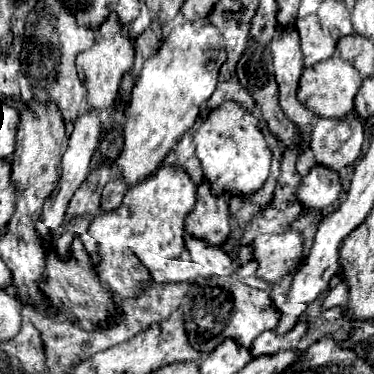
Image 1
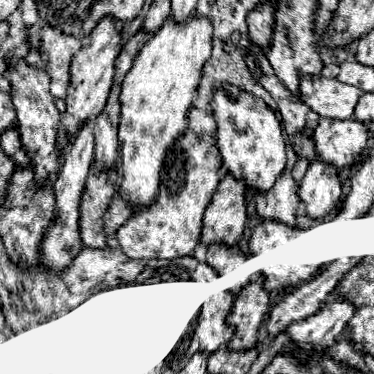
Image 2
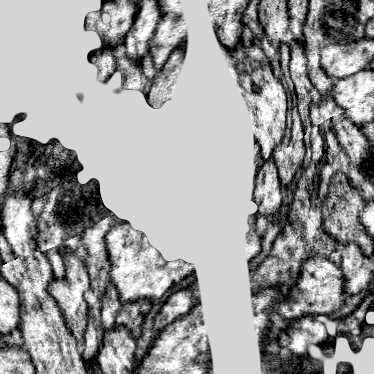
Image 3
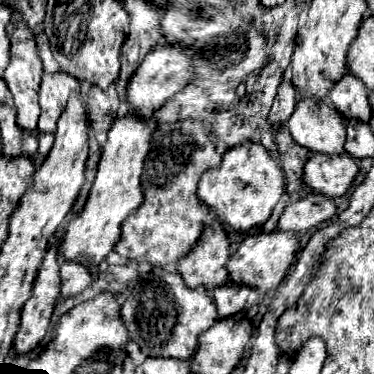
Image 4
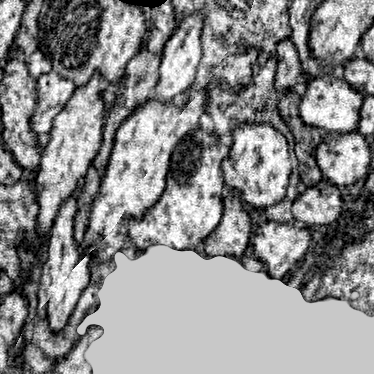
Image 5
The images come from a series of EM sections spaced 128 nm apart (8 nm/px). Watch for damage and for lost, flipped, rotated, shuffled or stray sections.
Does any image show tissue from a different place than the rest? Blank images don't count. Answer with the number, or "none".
none

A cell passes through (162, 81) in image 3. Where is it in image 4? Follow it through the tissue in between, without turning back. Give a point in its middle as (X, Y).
(247, 187)

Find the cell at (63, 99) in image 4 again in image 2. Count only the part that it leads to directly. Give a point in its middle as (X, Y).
(51, 51)

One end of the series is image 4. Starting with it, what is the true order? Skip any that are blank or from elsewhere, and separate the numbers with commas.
4, 5, 2, 1, 3

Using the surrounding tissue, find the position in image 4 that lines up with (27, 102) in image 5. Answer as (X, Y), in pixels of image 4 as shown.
(42, 90)

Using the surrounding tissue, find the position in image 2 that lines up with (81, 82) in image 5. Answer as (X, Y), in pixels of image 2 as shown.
(78, 48)

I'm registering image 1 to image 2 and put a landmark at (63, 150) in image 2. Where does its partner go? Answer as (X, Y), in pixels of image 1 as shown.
(50, 168)

